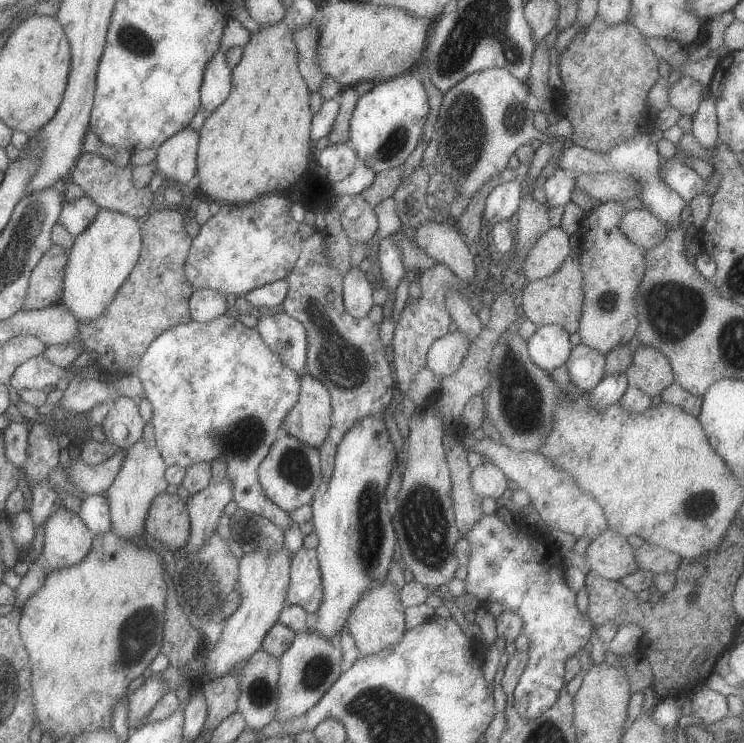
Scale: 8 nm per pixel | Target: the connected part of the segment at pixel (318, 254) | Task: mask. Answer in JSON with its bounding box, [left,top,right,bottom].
[282,230,398,435]

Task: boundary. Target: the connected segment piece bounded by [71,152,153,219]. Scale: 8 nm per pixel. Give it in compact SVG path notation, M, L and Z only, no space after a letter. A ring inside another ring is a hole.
M83 152L76 168L74 168L74 172L72 172L71 180L78 184L84 190L85 196L94 200L99 208L122 212L122 214L128 214L128 216L134 216L137 219L146 216L146 213L150 210L153 192L149 187L142 187L141 189L134 187L132 168L134 168L132 164L116 166L110 160L98 156L94 152Z

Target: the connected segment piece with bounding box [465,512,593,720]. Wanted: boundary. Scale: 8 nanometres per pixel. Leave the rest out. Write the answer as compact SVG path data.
M495 512L482 515L476 526L466 534L470 542L470 562L467 566L465 592L478 599L480 605L491 602L500 604L503 610L512 610L522 616L522 632L529 640L528 664L520 675L514 689L514 709L522 718L538 718L546 709L552 708L566 685L565 664L578 650L586 646L592 636L593 622L586 618L576 604L574 590L566 584L565 556L551 543L548 537L536 533L524 521L523 515L514 517L512 524L506 524Z

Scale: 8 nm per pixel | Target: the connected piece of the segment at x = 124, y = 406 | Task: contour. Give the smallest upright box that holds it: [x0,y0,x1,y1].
[102,396,144,450]

